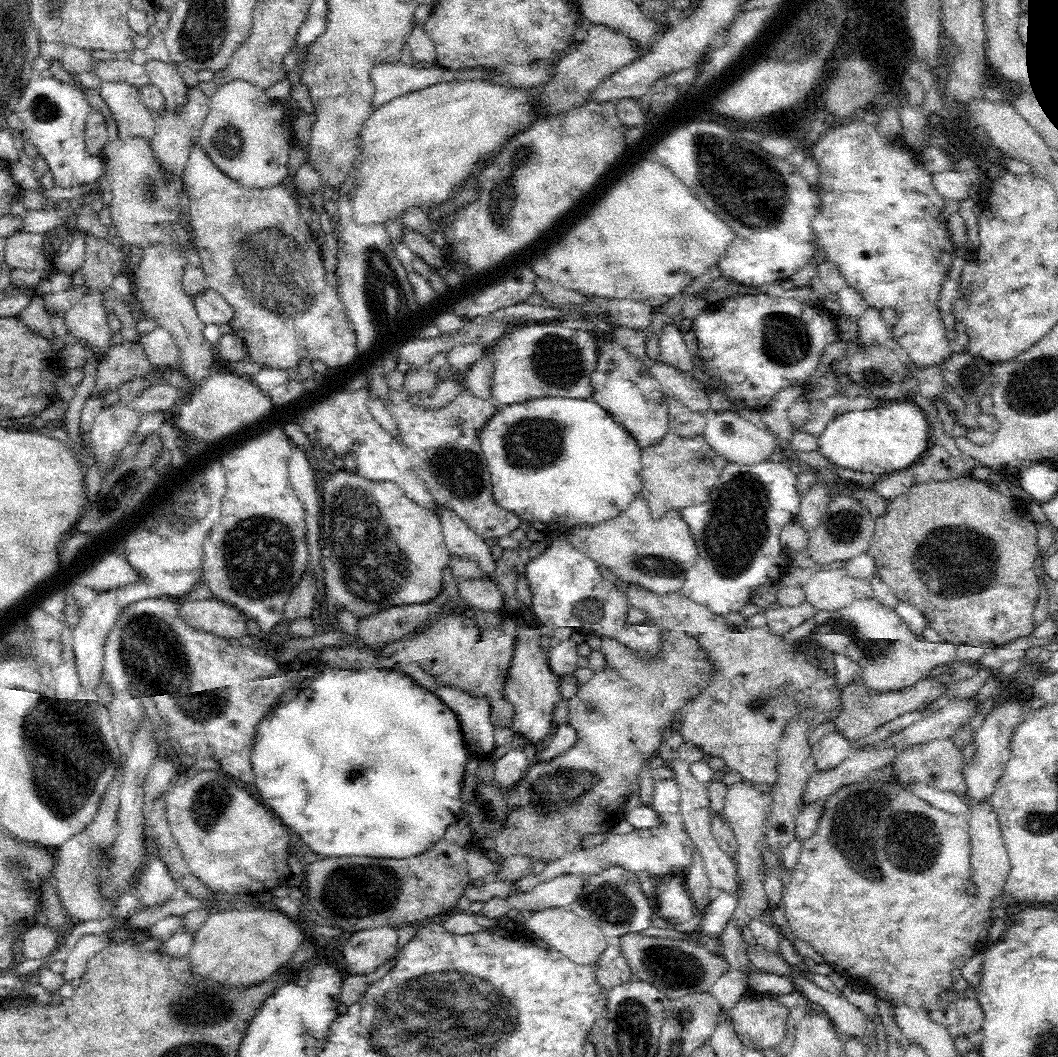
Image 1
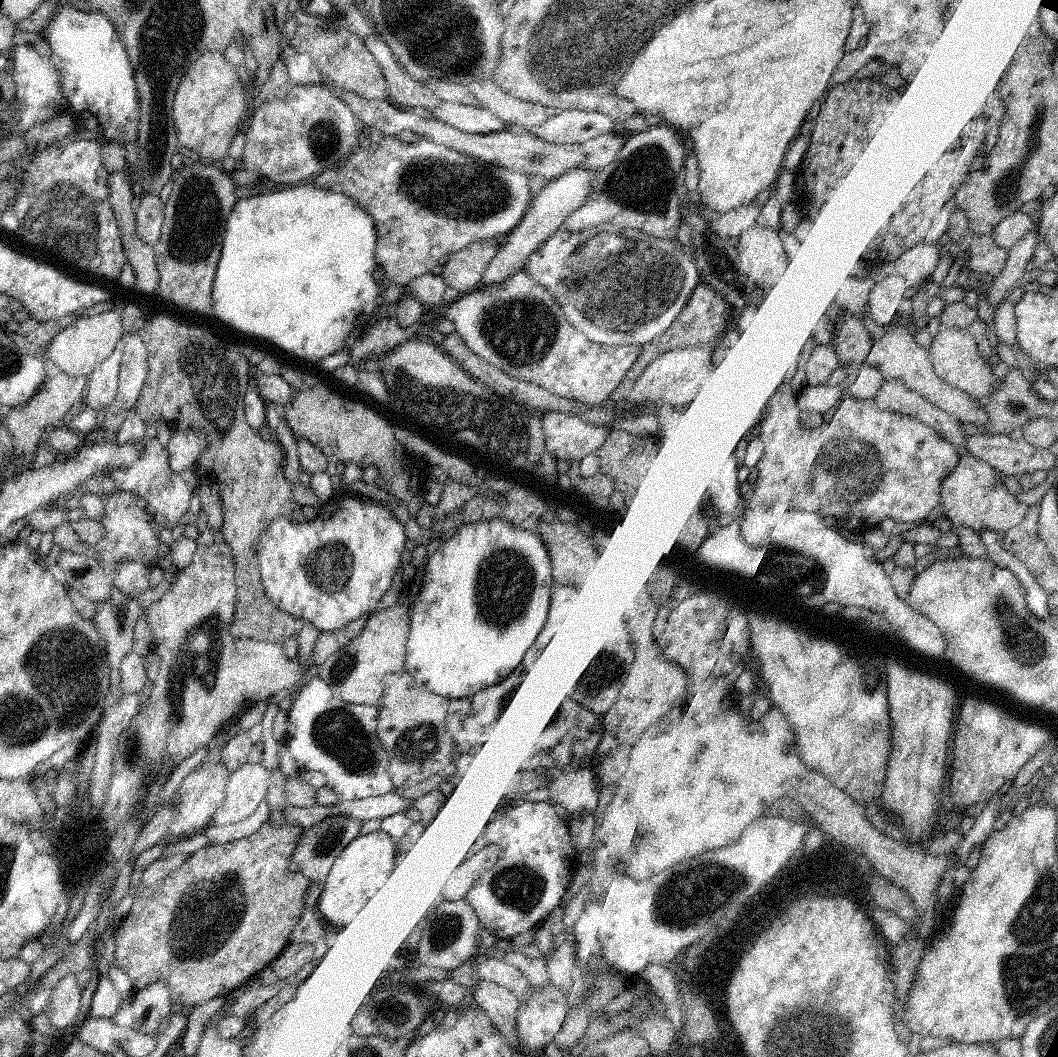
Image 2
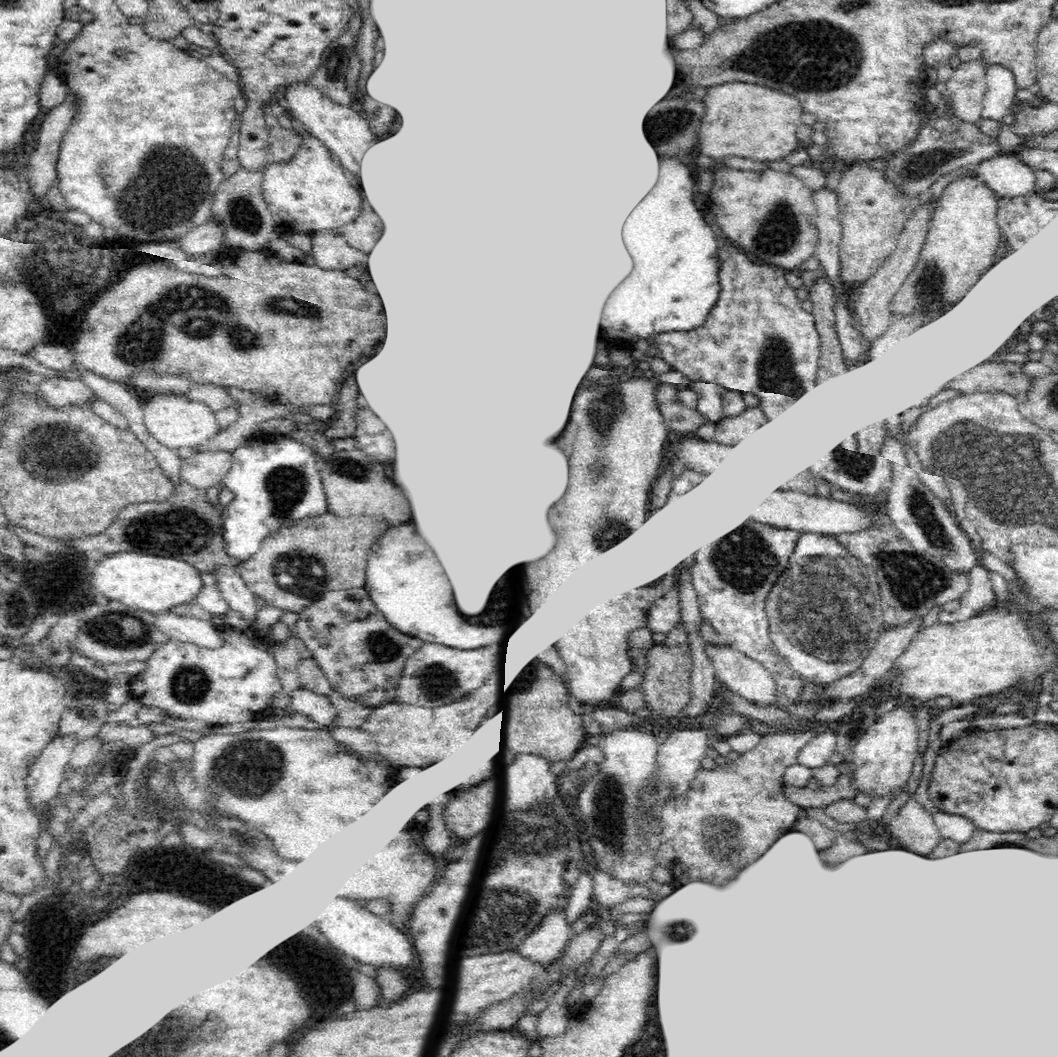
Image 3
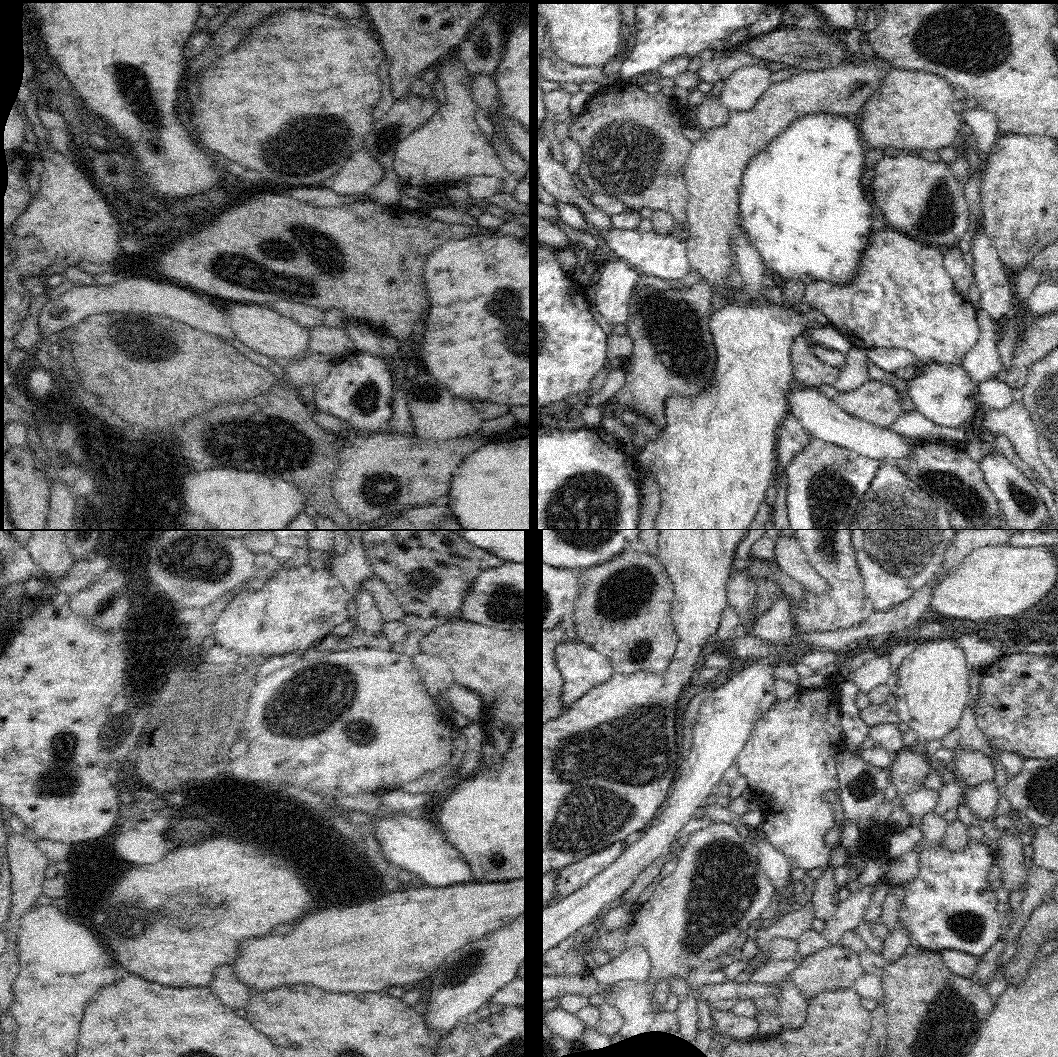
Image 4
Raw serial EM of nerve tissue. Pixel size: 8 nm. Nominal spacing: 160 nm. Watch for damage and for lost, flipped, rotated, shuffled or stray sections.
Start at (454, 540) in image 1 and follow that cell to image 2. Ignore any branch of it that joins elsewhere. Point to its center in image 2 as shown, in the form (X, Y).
(774, 559)

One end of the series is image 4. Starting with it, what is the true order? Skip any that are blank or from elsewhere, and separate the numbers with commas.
4, 3, 2, 1

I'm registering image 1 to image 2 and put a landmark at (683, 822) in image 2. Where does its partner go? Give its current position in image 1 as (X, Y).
(675, 220)

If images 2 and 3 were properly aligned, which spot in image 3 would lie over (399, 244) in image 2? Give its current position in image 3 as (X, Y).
(702, 358)

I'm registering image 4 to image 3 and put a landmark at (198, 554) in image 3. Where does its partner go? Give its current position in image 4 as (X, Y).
(280, 473)

